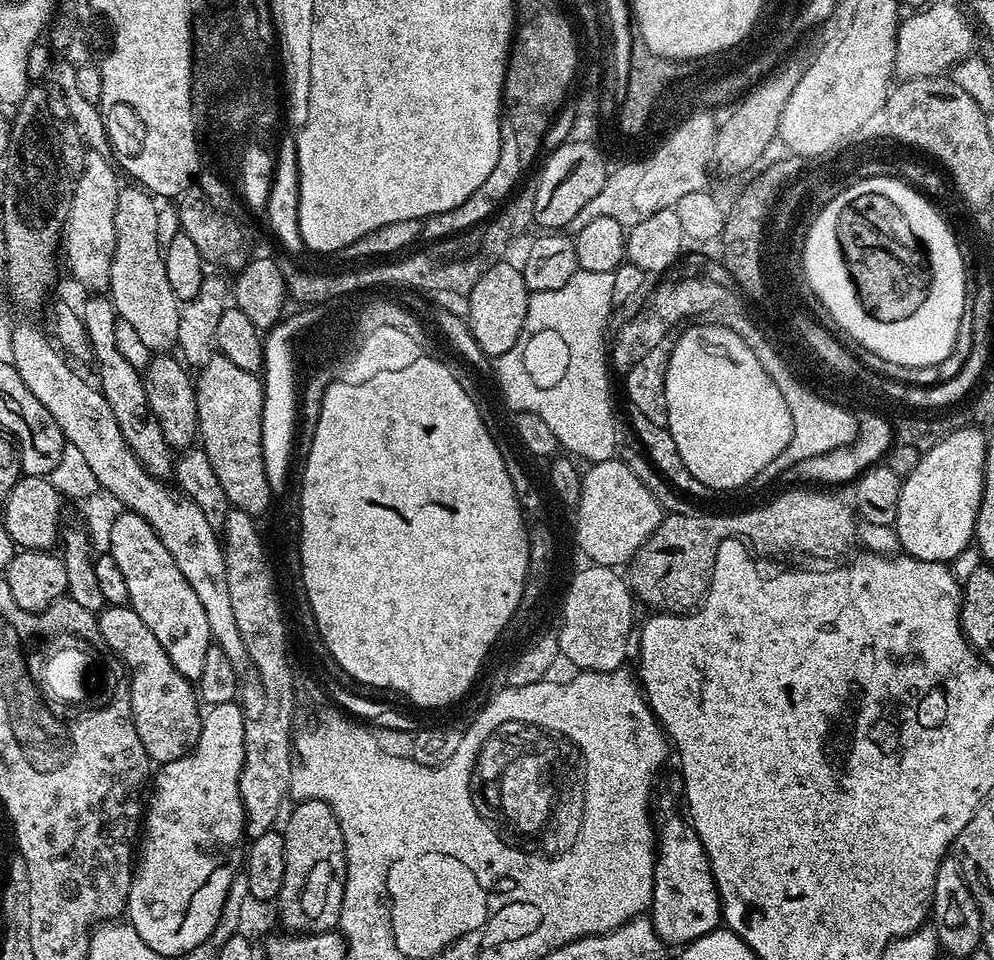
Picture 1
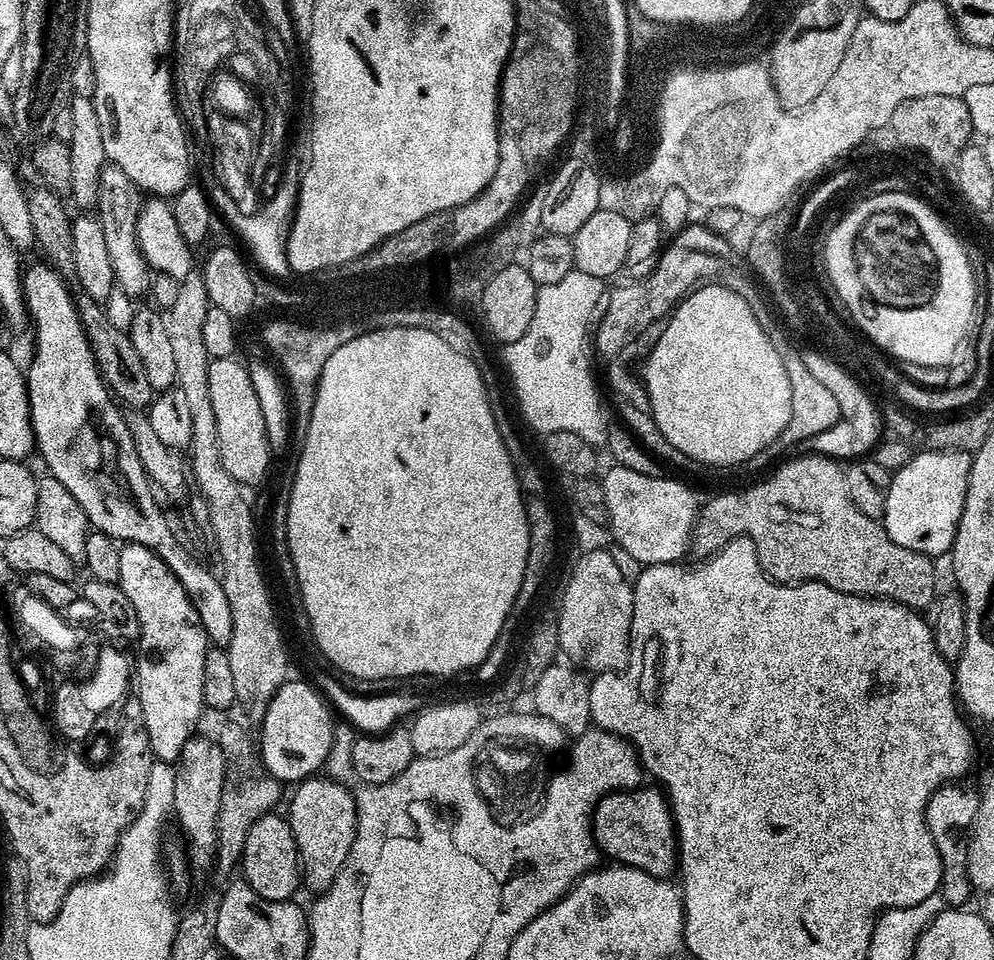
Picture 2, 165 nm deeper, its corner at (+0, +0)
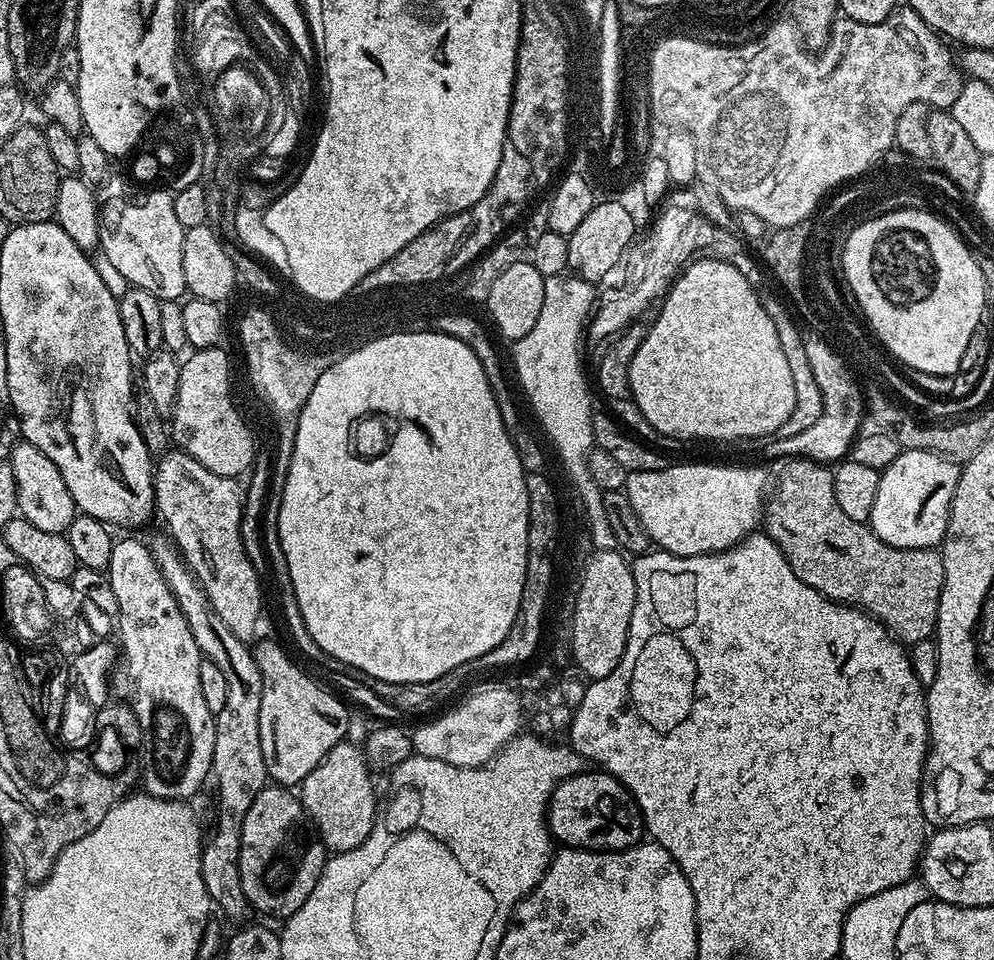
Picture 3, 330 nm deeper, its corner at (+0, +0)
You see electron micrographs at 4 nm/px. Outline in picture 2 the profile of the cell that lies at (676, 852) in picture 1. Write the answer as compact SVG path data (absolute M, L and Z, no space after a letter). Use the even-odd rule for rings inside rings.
M637 787L635 790L610 792L596 803L592 811L592 836L596 839L597 848L605 857L613 856L613 861L629 868L646 870L646 874L671 877L678 868L678 841L676 838L676 822L672 818L672 805L668 803L667 795L659 787Z

